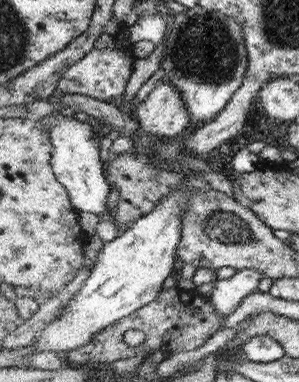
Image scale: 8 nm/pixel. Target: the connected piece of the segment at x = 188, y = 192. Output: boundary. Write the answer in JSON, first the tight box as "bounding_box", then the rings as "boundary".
{"bounding_box":[30,171,213,352],"boundary":[[[187,171],[186,174],[187,184],[183,190],[166,196],[161,201],[161,206],[134,221],[132,227],[122,230],[103,247],[83,290],[74,300],[64,305],[60,317],[30,345],[35,352],[66,352],[90,345],[98,333],[159,299],[164,290],[162,287],[176,271],[178,248],[185,235],[185,211],[193,203],[193,193],[202,194],[213,189],[213,185],[205,177]]]}

